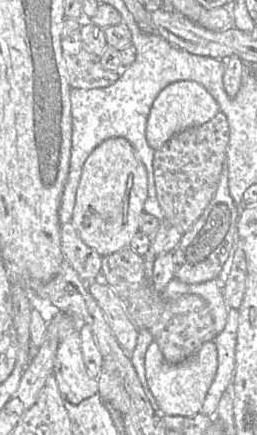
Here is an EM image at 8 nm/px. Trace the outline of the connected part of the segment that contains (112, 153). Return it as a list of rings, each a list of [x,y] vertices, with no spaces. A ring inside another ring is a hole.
[[[121,137],[100,143],[83,164],[76,190],[72,224],[80,238],[106,257],[130,246],[148,196],[147,171],[130,142]]]

